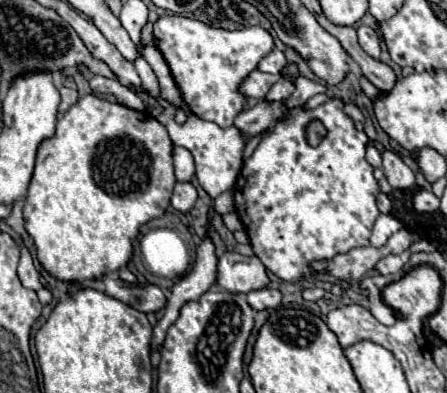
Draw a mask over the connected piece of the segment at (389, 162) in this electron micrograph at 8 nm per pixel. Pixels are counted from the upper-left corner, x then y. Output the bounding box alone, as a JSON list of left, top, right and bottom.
[383,151,415,189]

